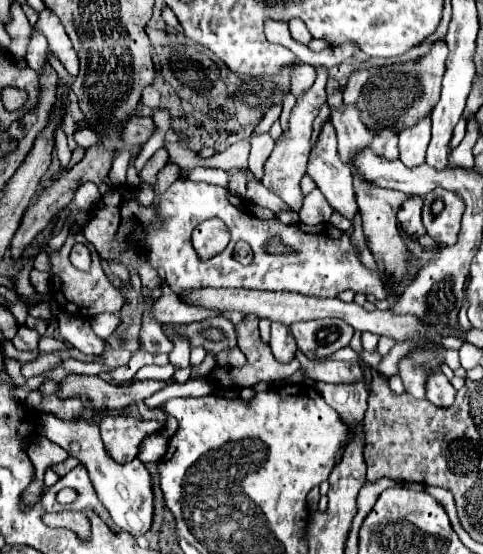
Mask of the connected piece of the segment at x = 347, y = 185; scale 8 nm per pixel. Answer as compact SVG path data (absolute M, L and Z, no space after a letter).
M327 119L321 127L317 143L311 151L307 173L315 179L317 187L323 191L331 207L343 213L347 219L353 219L357 211L353 185L351 185L351 171L337 153L337 135L331 119Z

